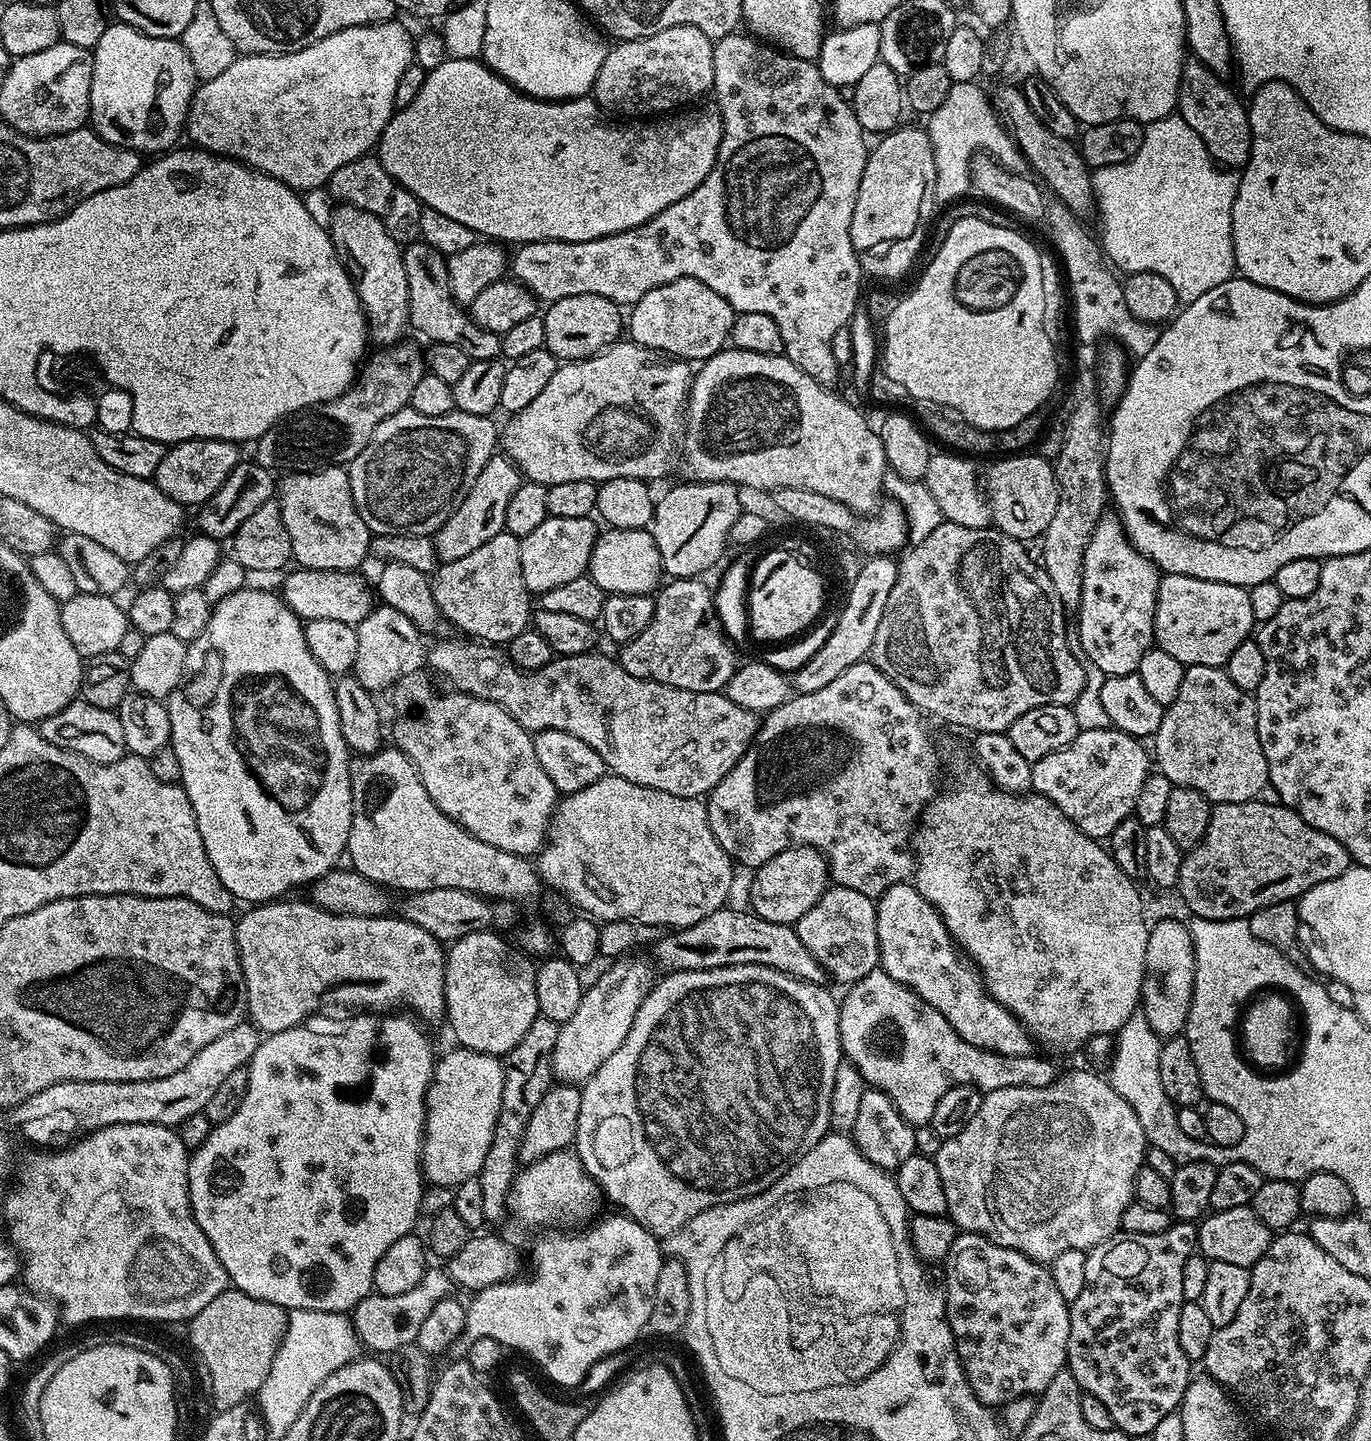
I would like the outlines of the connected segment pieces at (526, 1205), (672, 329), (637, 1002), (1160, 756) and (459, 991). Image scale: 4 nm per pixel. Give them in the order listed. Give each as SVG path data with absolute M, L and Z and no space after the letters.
M564 1149L525 1165L517 1173L509 1196L509 1211L528 1226L568 1226L570 1222L582 1224L593 1219L600 1200L599 1185L586 1172L580 1157Z
M678 278L674 282L666 282L650 294L642 297L638 303L631 305L632 317L627 317L626 332L635 344L653 348L655 352L663 352L677 360L703 362L711 358L715 352L721 351L729 343L732 324L736 321L737 311L722 294L714 294L710 286L698 282L698 278Z
M640 954L621 956L613 959L608 964L609 968L593 984L585 987L582 1002L578 1002L578 1014L560 1026L558 1043L554 1045L552 1075L559 1083L583 1085L598 1070L598 1066L602 1066L602 1062L606 1062L606 1058L610 1058L610 1054L626 1042L626 1034L630 1034L638 1006L642 1006L652 991L653 965L649 964Z
M1185 667L1178 698L1165 707L1154 743L1154 764L1159 772L1177 788L1198 790L1213 806L1255 800L1262 786L1269 784L1266 754L1258 742L1256 697L1238 690L1223 667Z
M475 932L451 941L444 962L444 1010L446 1024L452 1027L459 1047L503 1058L522 1042L526 1030L530 1030L530 1022L540 1015L538 994L534 990L537 965L515 943L507 944L494 933Z

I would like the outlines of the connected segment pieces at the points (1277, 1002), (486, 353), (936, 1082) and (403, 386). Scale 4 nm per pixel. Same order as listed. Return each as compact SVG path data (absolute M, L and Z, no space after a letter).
M1274 990L1271 994L1258 994L1252 1004L1240 1012L1242 1020L1242 1032L1246 1034L1240 1042L1240 1054L1246 1058L1248 1056L1248 1066L1250 1068L1264 1068L1270 1072L1274 1080L1280 1078L1280 1074L1292 1076L1290 1068L1298 1066L1302 1054L1306 1054L1306 1018L1300 1013L1300 1003L1294 994L1281 994Z
M417 242L414 244L409 244L404 248L404 261L406 262L406 282L408 283L408 323L414 329L417 328L418 331L421 332L422 335L425 336L425 341L441 344L442 342L447 342L449 346L459 346L460 349L468 355L469 361L474 360L494 360L497 359L501 355L500 351L500 337L501 333L491 332L490 330L482 330L482 326L478 326L478 322L474 322L472 320L471 315L461 305L457 304L454 297L452 297L452 291L450 290L450 286L448 285L448 261L445 257L437 254L432 247L423 242Z
M877 966L866 978L857 980L847 989L848 992L839 1001L840 1017L838 1030L840 1031L840 1050L843 1059L852 1064L862 1074L865 1085L884 1092L894 1102L898 1114L913 1126L928 1126L932 1123L932 1115L938 1107L942 1094L959 1084L968 1084L977 1088L981 1094L1007 1088L1037 1088L1050 1086L1056 1081L1058 1069L1048 1060L1043 1060L1039 1054L1030 1056L1003 1056L994 1054L990 1050L982 1050L978 1046L970 1046L966 1038L958 1038L958 1030L930 1006L914 990L902 986L886 974L883 968Z
M397 343L391 350L381 351L384 353L372 361L369 359L352 387L338 398L291 412L270 426L270 430L263 432L260 439L255 441L255 463L280 474L351 464L358 454L362 454L362 450L366 450L374 430L378 430L386 418L411 405L414 386L418 386L418 381L426 374L425 349L416 344L404 343Z

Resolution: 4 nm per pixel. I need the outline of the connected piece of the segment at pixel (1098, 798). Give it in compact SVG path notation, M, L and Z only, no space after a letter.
M1111 726L1077 731L1065 748L1033 763L1031 791L1058 806L1082 834L1107 841L1118 822L1135 813L1138 794L1150 774L1150 752L1140 744L1137 737Z

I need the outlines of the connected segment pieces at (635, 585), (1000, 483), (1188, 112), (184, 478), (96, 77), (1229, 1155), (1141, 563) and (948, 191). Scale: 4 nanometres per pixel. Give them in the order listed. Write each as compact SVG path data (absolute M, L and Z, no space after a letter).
M608 528L607 530L601 531L596 537L594 542L594 550L590 554L590 562L588 563L587 575L592 577L594 582L598 582L598 586L605 594L652 594L661 587L662 579L665 575L664 567L662 566L662 558L658 554L658 542L654 542L651 531L648 528L639 528L638 530L622 530L621 528Z
M1008 454L988 472L986 495L992 511L992 524L1002 534L1021 542L1043 537L1054 516L1059 498L1059 482L1053 461L1032 454Z
M1185 59L1180 75L1178 114L1202 138L1206 150L1217 165L1228 170L1240 170L1248 163L1252 149L1252 127L1248 121L1245 101L1240 101L1228 89L1227 79L1220 77L1198 59Z
M183 440L180 444L171 445L165 451L162 462L158 462L154 482L174 502L185 506L199 506L216 493L218 486L226 482L230 470L241 463L242 456L231 440Z
M109 23L92 52L92 81L88 107L91 127L108 144L132 148L141 154L163 154L177 143L175 140L185 131L188 107L192 105L197 87L194 66L190 66L190 58L179 39L167 40L148 36L129 24Z
M1137 1012L1128 1018L1124 1026L1115 1033L1115 1050L1108 1064L1108 1082L1114 1086L1114 1090L1130 1102L1131 1108L1138 1115L1142 1124L1143 1134L1147 1145L1165 1151L1178 1166L1190 1162L1206 1161L1217 1168L1241 1162L1244 1156L1236 1156L1240 1152L1240 1146L1215 1147L1208 1141L1186 1140L1185 1134L1176 1124L1176 1105L1172 1100L1165 1098L1165 1090L1159 1077L1159 1055L1161 1053L1162 1040L1150 1026L1149 1020L1142 1012Z
M1105 511L1090 535L1082 566L1078 648L1089 665L1098 666L1106 676L1139 672L1142 658L1156 638L1154 610L1160 578L1156 565L1128 541L1124 523L1115 511Z
M967 80L961 84L950 86L950 94L942 101L942 106L927 117L926 131L930 138L930 146L934 150L934 166L936 177L930 186L933 197L936 196L948 206L959 201L964 191L969 191L972 182L972 161L974 154L987 154L1002 168L1009 172L1023 173L1026 161L1012 137L1008 135L1000 123L996 109L992 107L991 99L979 88L979 83Z

